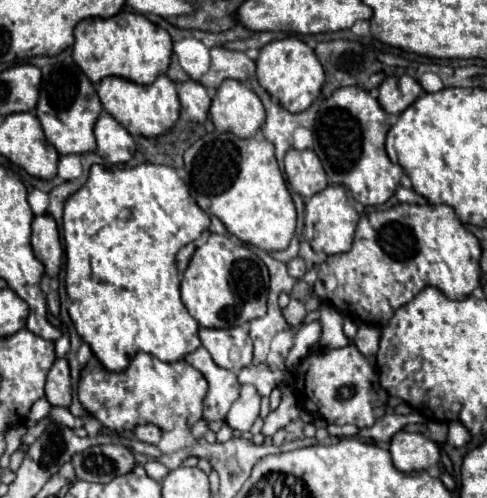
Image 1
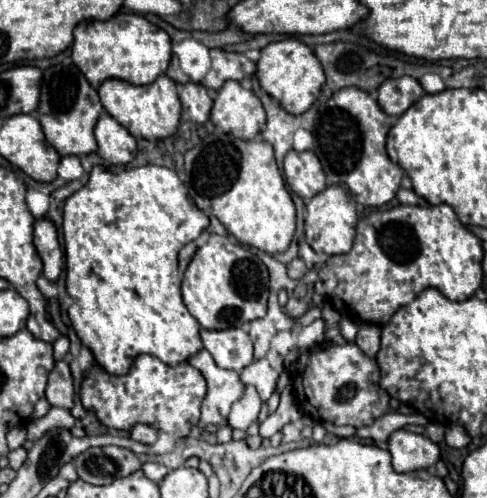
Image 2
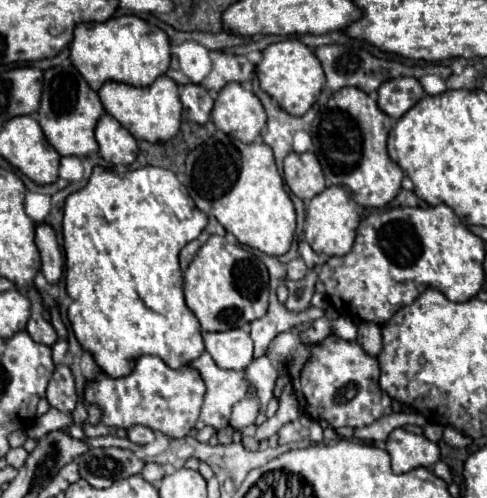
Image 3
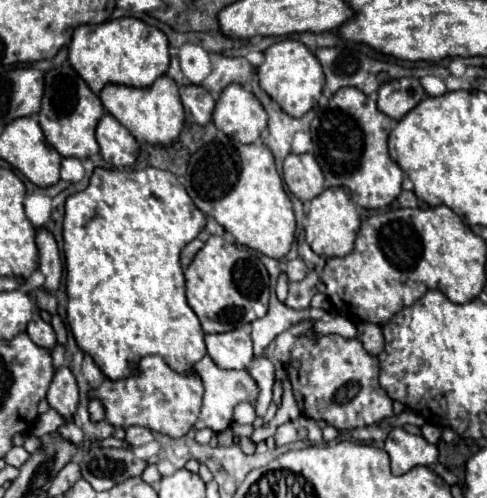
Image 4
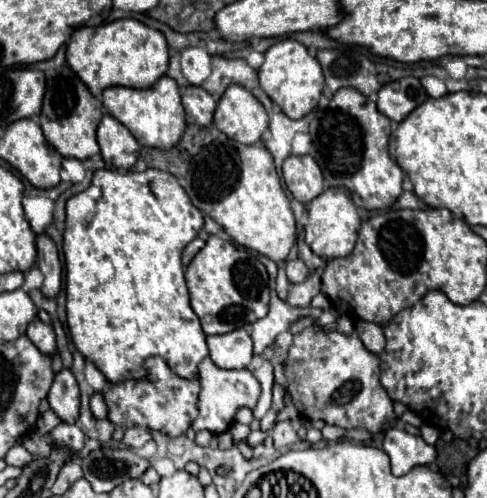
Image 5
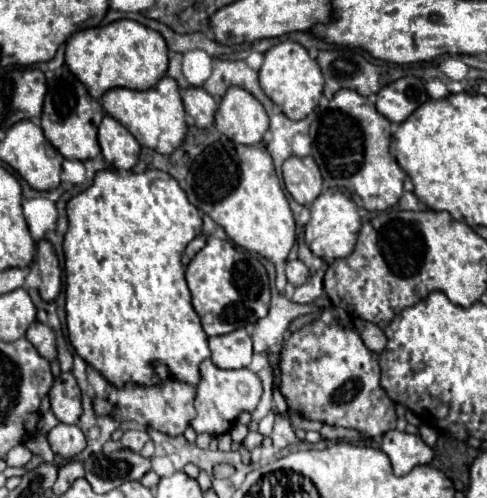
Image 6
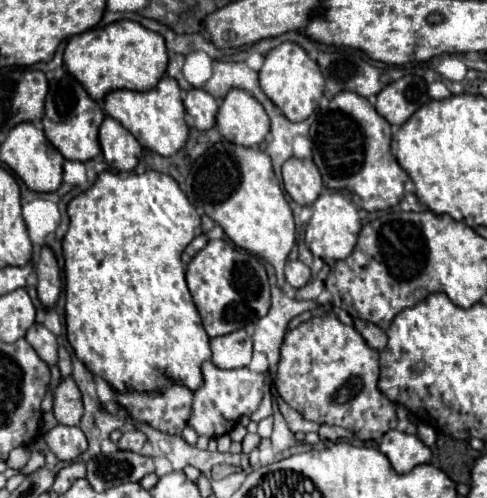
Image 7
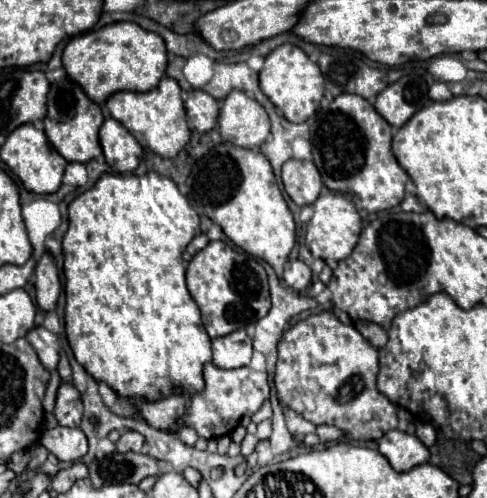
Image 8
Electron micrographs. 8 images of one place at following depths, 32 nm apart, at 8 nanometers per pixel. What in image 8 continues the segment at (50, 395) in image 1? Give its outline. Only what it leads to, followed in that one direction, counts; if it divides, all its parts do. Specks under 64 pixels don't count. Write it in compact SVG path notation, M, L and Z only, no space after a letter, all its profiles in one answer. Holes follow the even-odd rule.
M62 384L60 386L54 416L56 416L60 426L68 426L68 428L78 428L80 426L82 400L80 400L80 392L76 392L76 388L72 384Z

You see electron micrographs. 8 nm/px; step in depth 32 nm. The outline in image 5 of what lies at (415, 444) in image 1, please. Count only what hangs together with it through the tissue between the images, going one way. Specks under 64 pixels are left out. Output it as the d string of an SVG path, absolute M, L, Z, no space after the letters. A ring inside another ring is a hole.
M390 428L384 432L382 450L390 456L394 476L404 476L414 466L432 464L436 460L434 446L426 444L420 436L412 436L398 428Z

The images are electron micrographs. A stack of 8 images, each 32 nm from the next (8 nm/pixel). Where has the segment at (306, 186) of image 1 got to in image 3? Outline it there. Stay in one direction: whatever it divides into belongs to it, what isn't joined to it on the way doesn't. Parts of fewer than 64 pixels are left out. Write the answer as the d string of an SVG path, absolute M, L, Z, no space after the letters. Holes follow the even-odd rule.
M290 152L284 160L284 180L292 194L304 202L312 200L312 196L320 194L326 188L320 162L312 152Z

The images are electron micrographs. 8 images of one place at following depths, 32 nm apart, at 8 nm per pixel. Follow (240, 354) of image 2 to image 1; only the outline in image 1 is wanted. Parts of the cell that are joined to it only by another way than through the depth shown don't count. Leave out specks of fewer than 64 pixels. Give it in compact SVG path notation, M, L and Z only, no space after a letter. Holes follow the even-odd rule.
M200 328L200 340L220 368L238 372L252 364L252 340L242 328Z

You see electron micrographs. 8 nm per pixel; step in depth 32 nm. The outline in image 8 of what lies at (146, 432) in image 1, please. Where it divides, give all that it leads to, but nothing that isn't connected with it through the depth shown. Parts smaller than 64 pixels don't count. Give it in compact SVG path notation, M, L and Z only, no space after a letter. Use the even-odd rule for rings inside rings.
M126 430L126 432L122 432L120 440L116 442L116 452L130 452L130 450L140 452L142 444L144 444L144 436L140 436L138 432Z

